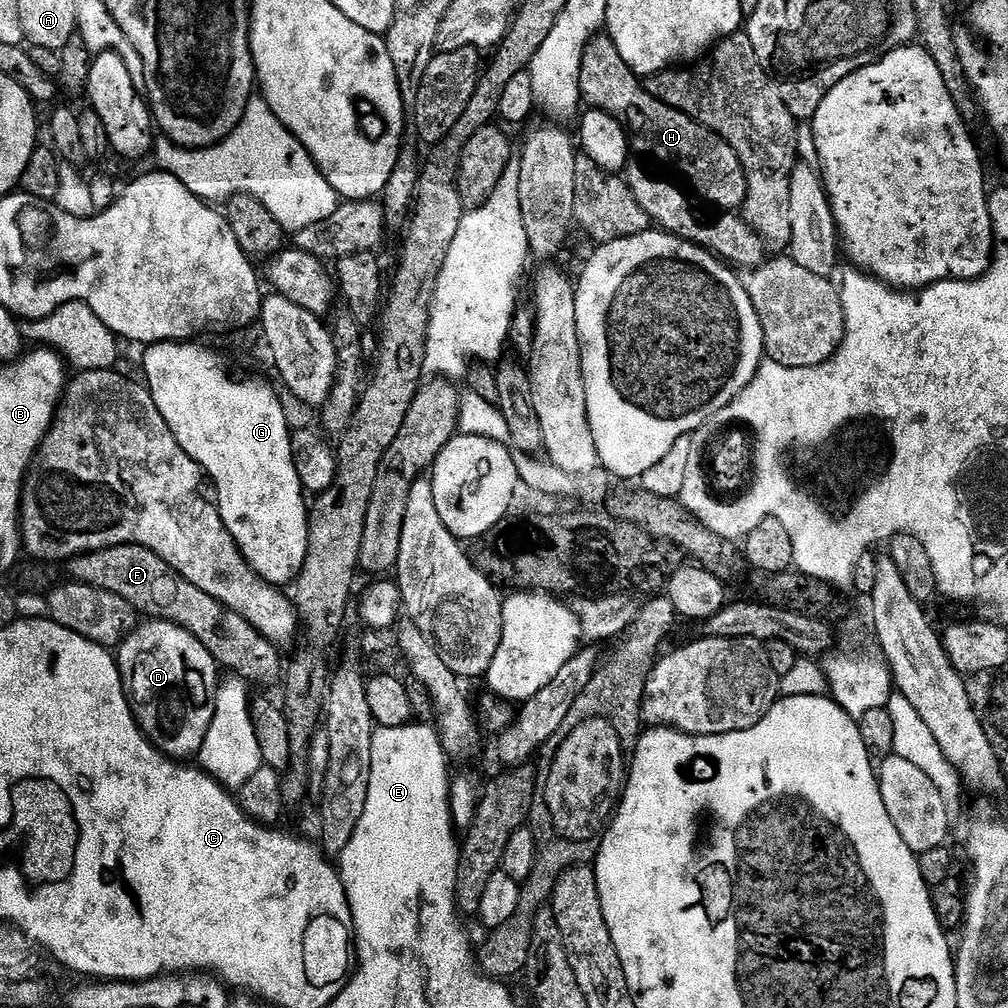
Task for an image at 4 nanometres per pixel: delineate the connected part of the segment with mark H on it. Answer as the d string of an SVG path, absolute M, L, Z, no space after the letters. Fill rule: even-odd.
M607 34L595 35L585 46L578 96L585 100L589 109L607 112L620 123L628 136L628 147L635 155L637 152L640 156L649 156L657 160L652 161L657 165L669 164L673 173L681 172L688 179L687 187L693 193L696 191L706 203L720 208L716 210L743 209L748 187L742 166L732 149L696 120L658 102L643 90L636 73L622 62L622 56Z

